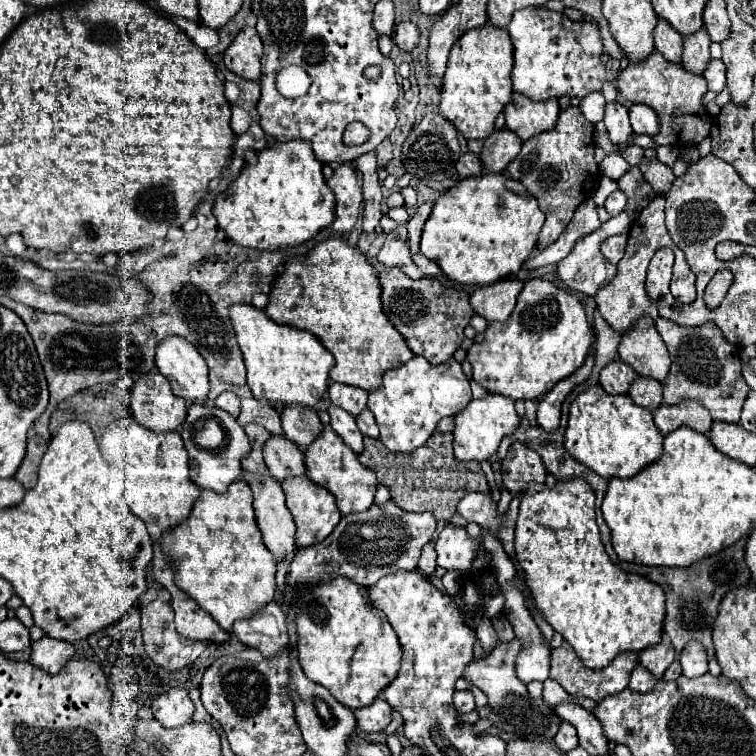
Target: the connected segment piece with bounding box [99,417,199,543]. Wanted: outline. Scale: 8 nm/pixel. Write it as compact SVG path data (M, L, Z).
M123 417L105 429L99 447L107 461L125 465L131 483L139 481L139 491L125 493L129 495L127 507L145 521L153 543L159 541L165 529L171 529L173 525L189 517L189 509L193 507L193 501L199 497L199 487L193 485L193 481L189 481L187 453L177 431L155 433L139 425L133 417Z

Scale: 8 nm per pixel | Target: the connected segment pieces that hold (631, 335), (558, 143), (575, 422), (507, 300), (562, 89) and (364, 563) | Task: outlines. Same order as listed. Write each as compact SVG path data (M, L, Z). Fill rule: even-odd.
M641 317L629 331L621 335L619 357L639 375L653 377L657 381L663 381L669 373L669 353L651 317Z
M569 105L559 113L557 125L547 133L539 133L537 137L527 139L521 153L507 167L509 175L519 179L529 189L529 193L537 197L539 207L545 213L545 223L539 235L541 249L545 249L563 233L563 229L573 219L575 209L593 193L593 187L599 179L599 165L593 157L593 133L595 127L583 117L581 109Z
M599 385L587 387L569 409L565 449L605 479L633 477L663 453L663 435L653 423L649 409L635 405L627 395L609 395Z
M503 279L493 285L485 285L475 289L471 295L471 307L475 315L493 321L507 321L511 311L515 309L515 299L521 293L523 283L517 279Z
M525 7L513 13L507 31L515 49L515 63L511 71L513 91L527 95L533 101L549 97L579 97L601 91L605 83L605 67L599 61L603 53L599 29L587 21L572 21L563 13L545 7Z
M393 501L371 505L363 513L343 515L339 525L325 541L297 549L291 561L289 583L315 583L325 579L327 561L337 561L337 569L333 575L345 575L363 587L375 585L389 573L413 571L417 567L423 545L433 539L435 525L437 521L431 513L409 513Z

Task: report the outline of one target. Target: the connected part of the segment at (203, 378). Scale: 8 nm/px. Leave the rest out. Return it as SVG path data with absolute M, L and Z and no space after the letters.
M165 337L155 347L155 367L171 381L173 393L187 401L203 401L209 391L207 363L183 337Z

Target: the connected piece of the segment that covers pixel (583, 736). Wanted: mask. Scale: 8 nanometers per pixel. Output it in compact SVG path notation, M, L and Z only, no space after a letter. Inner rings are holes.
M563 701L557 703L555 707L557 715L563 721L569 721L579 735L579 745L589 753L589 755L607 755L609 751L609 741L603 735L603 727L599 719L589 713L583 705L573 703L573 701Z

